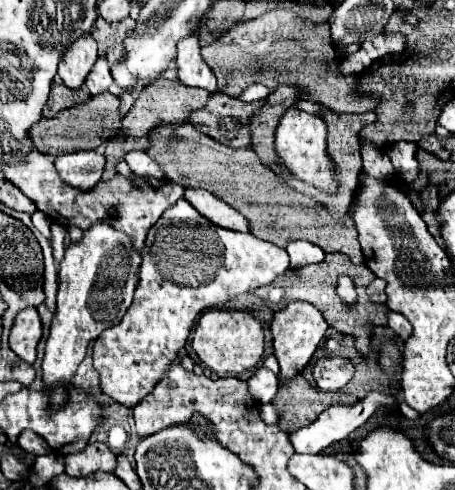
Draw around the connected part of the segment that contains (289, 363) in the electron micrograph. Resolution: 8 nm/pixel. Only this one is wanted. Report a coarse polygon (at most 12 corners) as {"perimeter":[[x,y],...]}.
{"perimeter":[[309,302],[271,322],[281,376],[303,372],[327,322]]}

